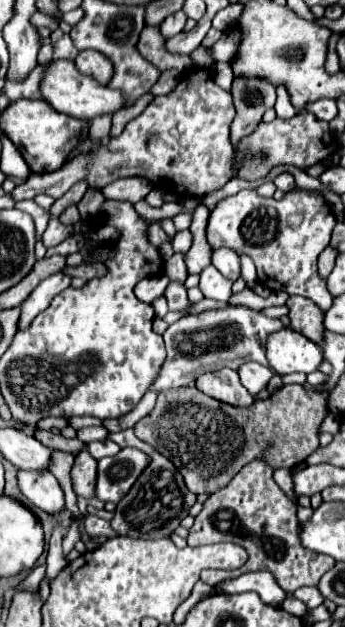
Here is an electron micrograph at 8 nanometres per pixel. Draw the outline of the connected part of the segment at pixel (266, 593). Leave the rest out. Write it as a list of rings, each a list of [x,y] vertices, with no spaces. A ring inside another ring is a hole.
[[[255,571],[255,573],[245,573],[235,579],[225,581],[219,585],[223,593],[243,593],[243,591],[255,591],[259,597],[269,603],[269,605],[281,605],[287,597],[287,593],[279,587],[279,583],[273,579],[271,573],[267,571]]]

